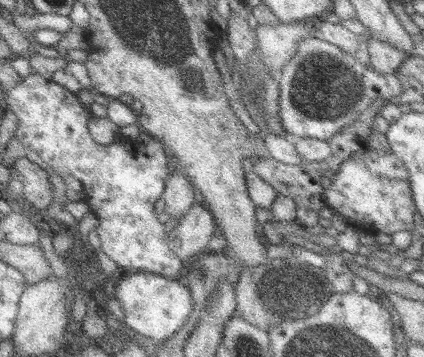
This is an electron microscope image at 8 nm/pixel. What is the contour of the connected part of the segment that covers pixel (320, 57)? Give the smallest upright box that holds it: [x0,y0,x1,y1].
[277,36,402,141]

